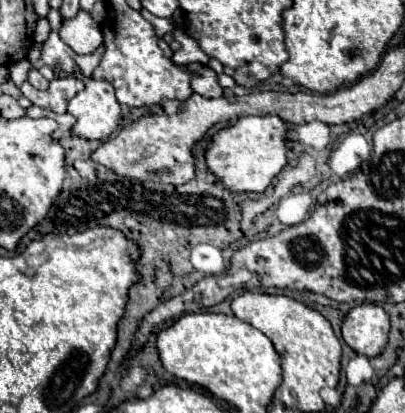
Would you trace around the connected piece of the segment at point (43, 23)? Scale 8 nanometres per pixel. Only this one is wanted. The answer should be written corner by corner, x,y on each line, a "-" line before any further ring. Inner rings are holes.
39,18
37,20
37,28
35,28
35,36
33,36
33,40
35,42
45,42
47,40
47,36
49,36
49,32
51,32
51,26
49,26
49,20
47,18

